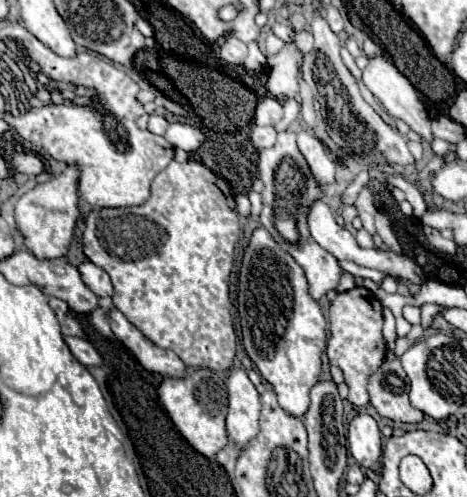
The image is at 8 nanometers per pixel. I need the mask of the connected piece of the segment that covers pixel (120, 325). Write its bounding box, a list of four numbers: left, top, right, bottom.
[107,308,185,378]

